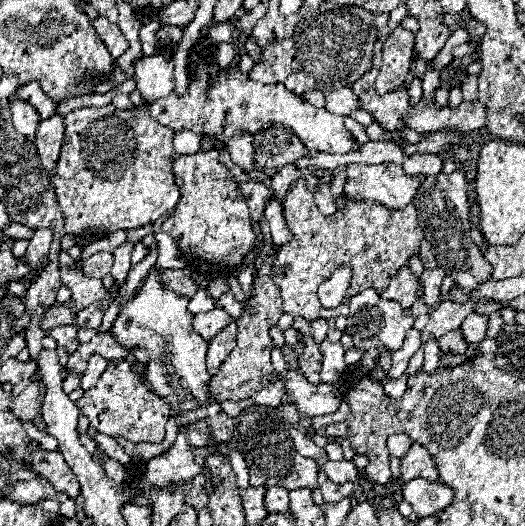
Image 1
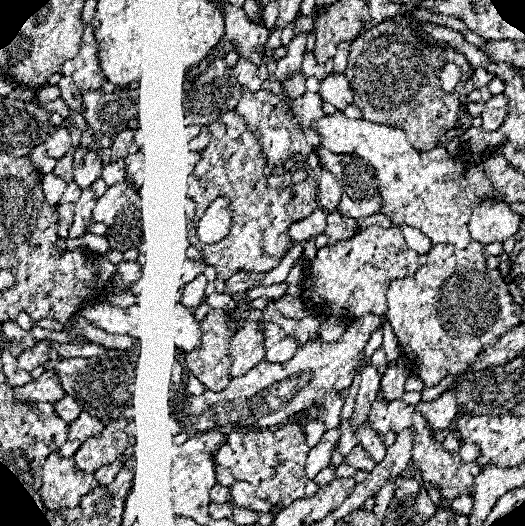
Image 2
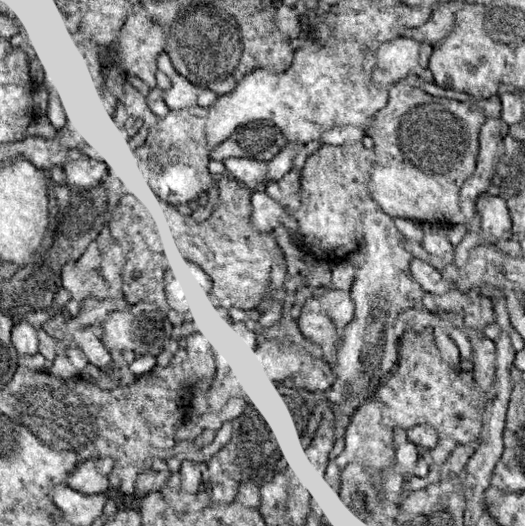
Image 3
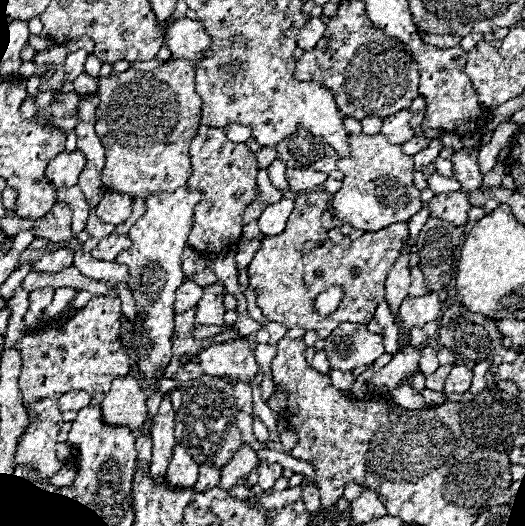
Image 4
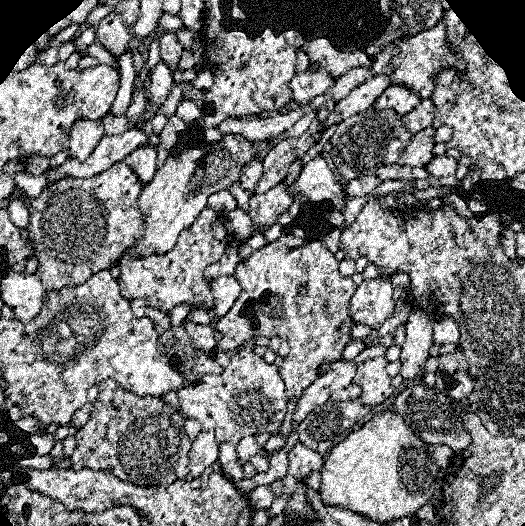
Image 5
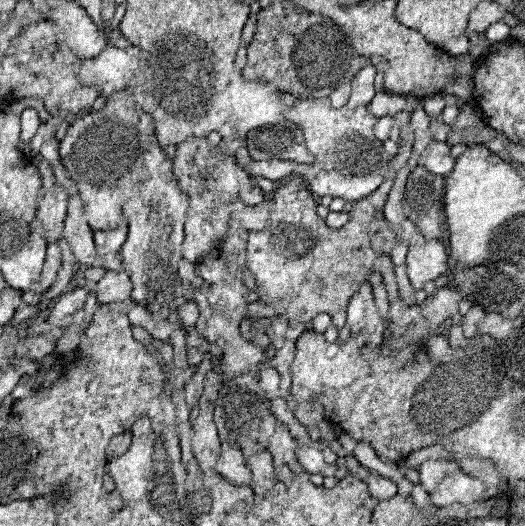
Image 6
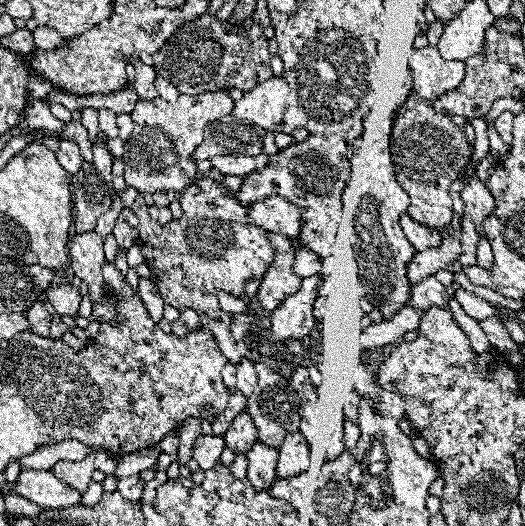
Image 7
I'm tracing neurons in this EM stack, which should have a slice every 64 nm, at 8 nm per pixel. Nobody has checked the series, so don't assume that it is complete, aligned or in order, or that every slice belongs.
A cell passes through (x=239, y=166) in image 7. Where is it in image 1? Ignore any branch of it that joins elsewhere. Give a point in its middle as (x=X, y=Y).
(x=280, y=184)

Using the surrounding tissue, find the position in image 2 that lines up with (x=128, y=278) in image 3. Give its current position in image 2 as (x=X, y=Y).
(x=196, y=175)

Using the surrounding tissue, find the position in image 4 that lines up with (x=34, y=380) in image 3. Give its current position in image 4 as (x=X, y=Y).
(x=438, y=420)

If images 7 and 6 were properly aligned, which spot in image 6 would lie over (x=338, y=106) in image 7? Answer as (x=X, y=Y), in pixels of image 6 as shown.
(x=178, y=108)

